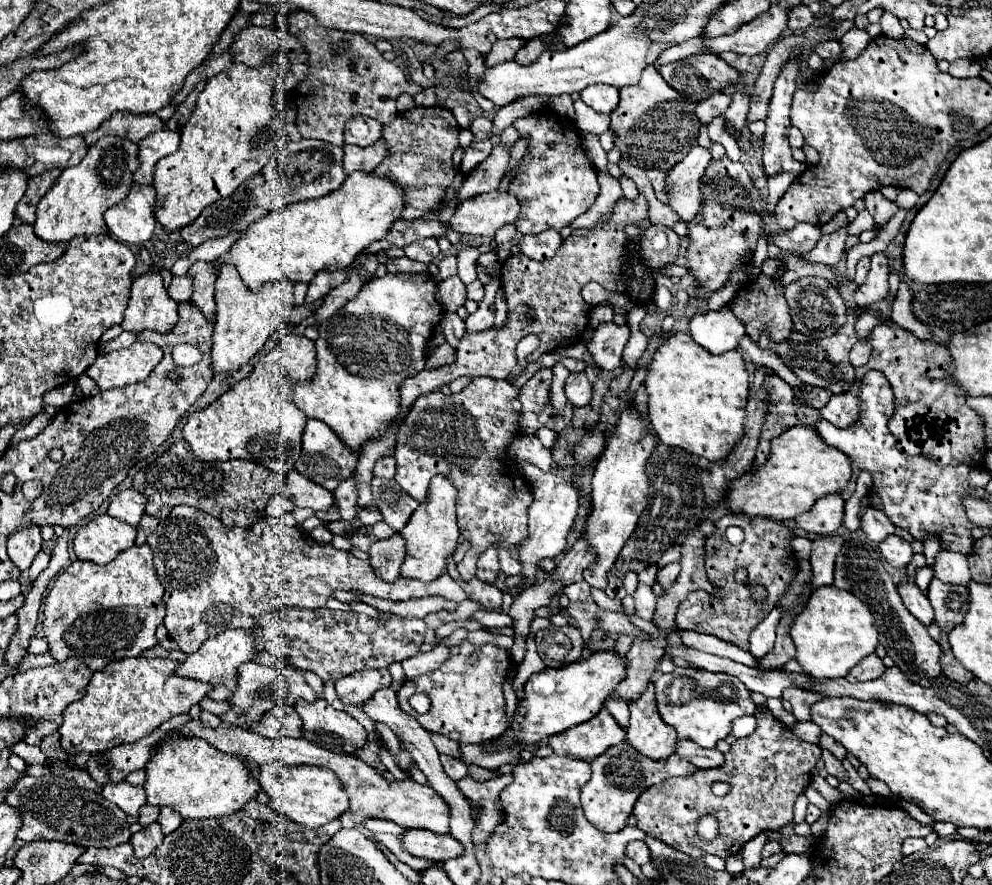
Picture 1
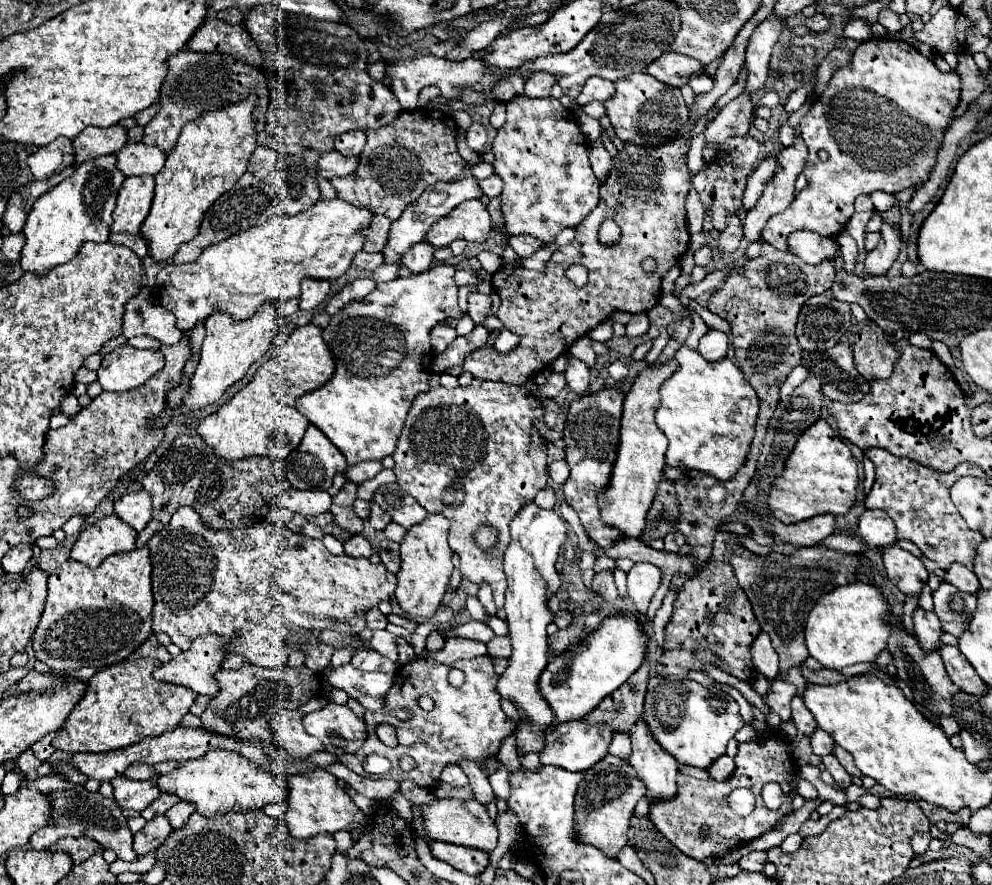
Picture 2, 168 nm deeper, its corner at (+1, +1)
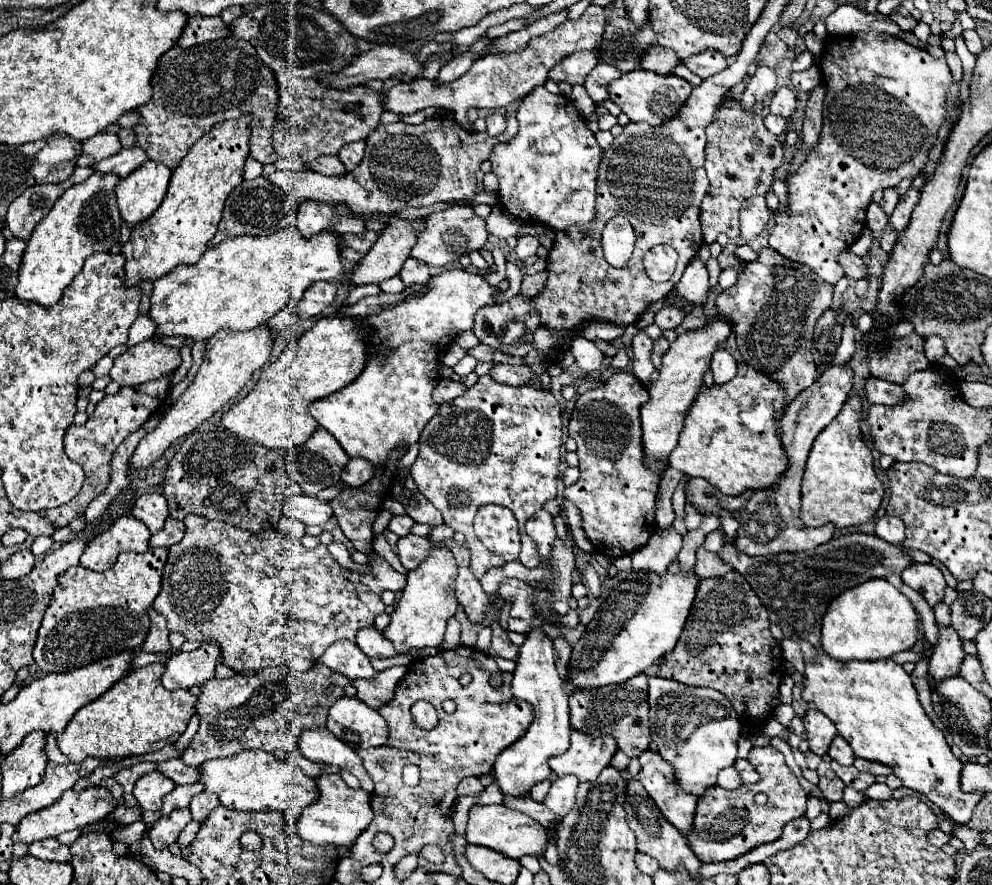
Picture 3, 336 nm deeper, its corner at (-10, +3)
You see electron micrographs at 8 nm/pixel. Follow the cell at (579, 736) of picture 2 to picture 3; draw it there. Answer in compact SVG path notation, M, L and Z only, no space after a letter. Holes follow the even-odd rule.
M573 729L571 731L571 747L559 755L559 757L551 757L549 759L549 767L559 775L575 775L579 781L591 781L591 779L597 779L597 775L609 765L611 757L615 755L617 751L617 743L613 737L605 735L605 737L593 737L589 733L583 733L579 729Z

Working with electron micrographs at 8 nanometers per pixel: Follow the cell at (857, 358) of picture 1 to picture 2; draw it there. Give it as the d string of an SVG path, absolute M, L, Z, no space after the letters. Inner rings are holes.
M868 321L862 329L854 335L854 365L866 381L888 379L892 375L894 363L898 361L900 353L884 335L884 331L874 323Z

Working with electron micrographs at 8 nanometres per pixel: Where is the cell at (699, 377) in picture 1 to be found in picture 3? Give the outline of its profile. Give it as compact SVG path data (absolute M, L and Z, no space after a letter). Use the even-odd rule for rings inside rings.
M739 365L737 375L731 381L723 385L713 383L711 387L707 385L699 387L695 401L685 413L685 425L679 435L679 443L671 453L671 467L687 477L703 477L711 485L715 485L721 493L727 495L739 495L743 493L743 489L771 487L787 465L777 429L781 415L783 415L783 389L775 381L767 379L767 375L755 373L753 367Z

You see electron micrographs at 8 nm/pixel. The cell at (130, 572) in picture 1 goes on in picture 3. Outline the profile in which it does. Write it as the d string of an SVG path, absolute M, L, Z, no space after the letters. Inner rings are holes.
M155 547L145 553L121 553L117 563L103 573L95 573L83 565L61 573L33 649L39 669L45 673L63 673L121 651L139 649L151 627L147 609L161 591L165 561L167 549Z

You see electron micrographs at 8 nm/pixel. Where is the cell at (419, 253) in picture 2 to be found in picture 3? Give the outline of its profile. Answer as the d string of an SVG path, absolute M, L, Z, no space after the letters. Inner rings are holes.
M409 257L405 263L403 263L403 269L401 269L401 279L405 285L411 285L411 283L427 283L427 279L431 277L429 275L429 265L427 263L421 263L419 259L413 259Z

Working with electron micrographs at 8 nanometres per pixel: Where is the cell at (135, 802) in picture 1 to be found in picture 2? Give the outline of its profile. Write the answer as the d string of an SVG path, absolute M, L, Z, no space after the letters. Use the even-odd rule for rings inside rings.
M114 777L110 781L114 785L114 797L122 809L144 811L156 797L160 797L160 789L156 789L156 781L134 781L128 777Z

